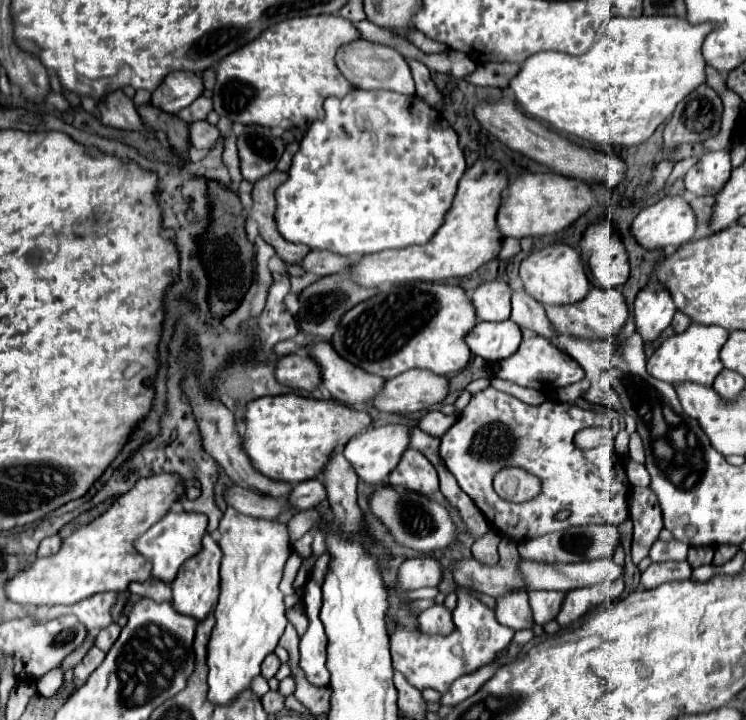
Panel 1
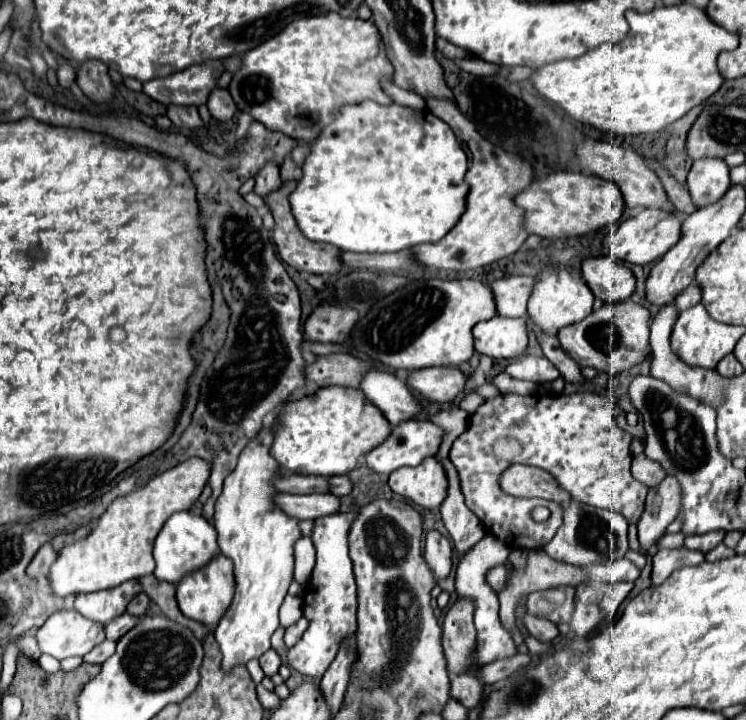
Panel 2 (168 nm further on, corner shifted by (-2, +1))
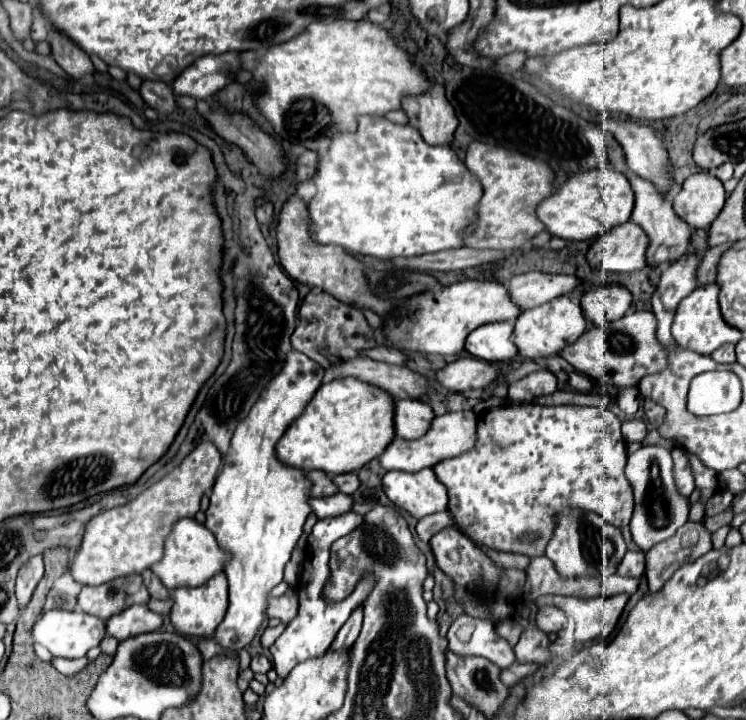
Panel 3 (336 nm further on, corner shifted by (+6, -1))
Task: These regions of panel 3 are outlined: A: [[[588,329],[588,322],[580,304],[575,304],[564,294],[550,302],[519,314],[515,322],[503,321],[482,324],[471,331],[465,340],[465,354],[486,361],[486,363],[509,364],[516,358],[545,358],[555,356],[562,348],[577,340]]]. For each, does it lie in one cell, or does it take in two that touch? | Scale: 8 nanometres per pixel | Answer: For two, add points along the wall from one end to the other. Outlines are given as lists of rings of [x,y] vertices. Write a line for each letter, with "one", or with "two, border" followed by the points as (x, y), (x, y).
A: two, border (514, 322), (512, 338), (519, 357)

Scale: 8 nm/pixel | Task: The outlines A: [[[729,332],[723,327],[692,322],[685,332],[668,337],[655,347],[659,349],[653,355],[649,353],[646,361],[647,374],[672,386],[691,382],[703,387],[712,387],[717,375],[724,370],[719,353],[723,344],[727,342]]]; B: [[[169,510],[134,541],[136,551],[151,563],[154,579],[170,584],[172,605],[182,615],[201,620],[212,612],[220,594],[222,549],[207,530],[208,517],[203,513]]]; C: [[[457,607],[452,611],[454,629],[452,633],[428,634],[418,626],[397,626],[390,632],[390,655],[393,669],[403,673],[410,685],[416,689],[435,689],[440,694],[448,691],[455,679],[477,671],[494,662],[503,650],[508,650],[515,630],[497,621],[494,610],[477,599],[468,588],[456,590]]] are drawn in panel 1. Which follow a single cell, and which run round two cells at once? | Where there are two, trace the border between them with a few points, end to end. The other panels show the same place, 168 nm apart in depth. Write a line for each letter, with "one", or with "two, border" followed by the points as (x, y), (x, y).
A: one
B: two, border (206, 532), (201, 538), (200, 548), (178, 569), (170, 583)
C: one

